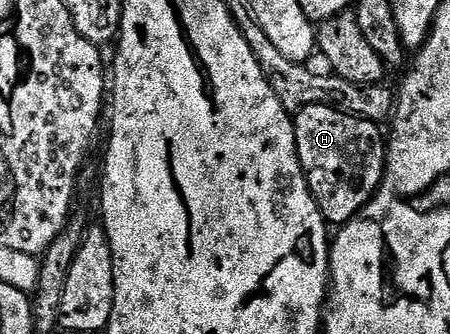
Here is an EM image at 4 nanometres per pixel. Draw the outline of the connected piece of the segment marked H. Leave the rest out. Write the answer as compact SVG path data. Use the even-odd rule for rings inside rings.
M308 106L296 111L293 131L297 155L326 223L344 226L376 196L387 161L387 138L381 130L378 123L344 114L333 106Z

